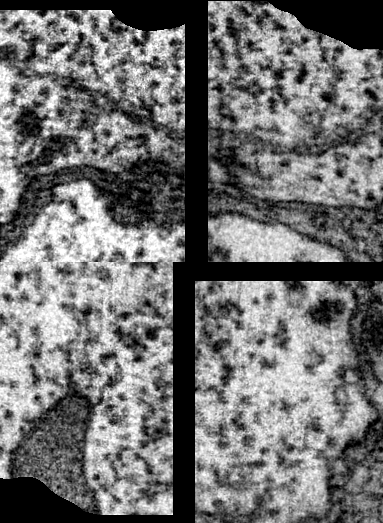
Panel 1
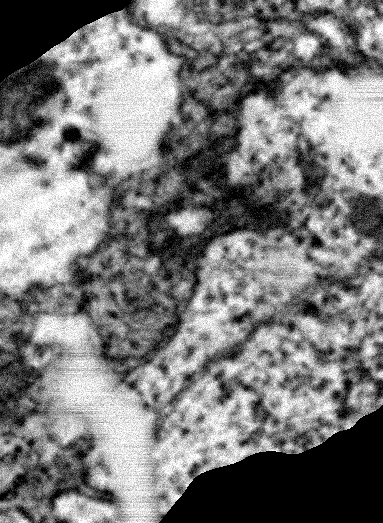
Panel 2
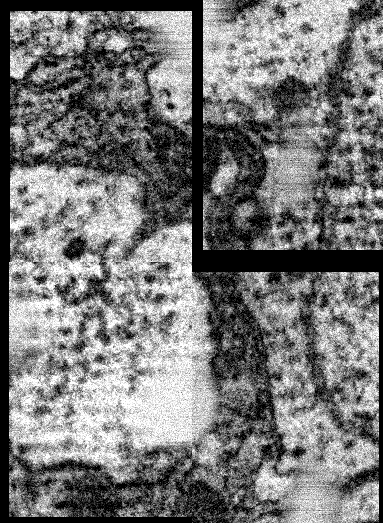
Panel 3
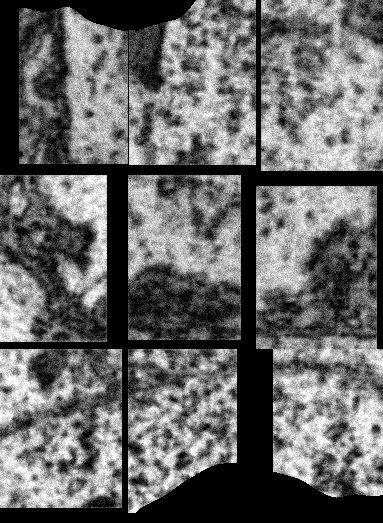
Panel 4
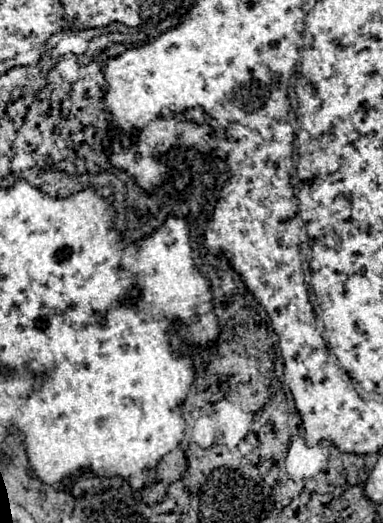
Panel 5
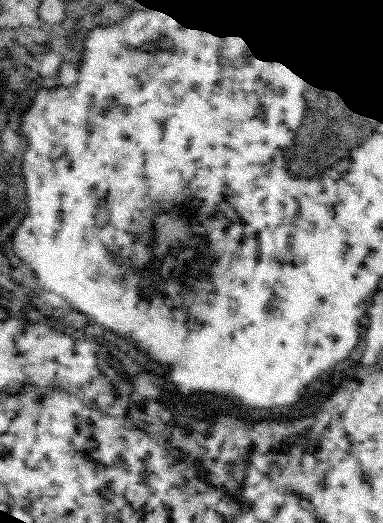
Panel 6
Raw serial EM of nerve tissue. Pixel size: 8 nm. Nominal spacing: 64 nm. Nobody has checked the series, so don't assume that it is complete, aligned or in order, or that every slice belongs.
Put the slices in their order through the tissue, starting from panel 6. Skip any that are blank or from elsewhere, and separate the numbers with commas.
6, 1, 4, 3, 5, 2

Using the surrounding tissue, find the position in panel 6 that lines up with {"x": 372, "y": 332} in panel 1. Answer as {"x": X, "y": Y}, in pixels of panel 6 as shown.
{"x": 12, "y": 206}

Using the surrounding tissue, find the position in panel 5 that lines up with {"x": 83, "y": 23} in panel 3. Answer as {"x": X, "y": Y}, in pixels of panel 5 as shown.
{"x": 41, "y": 31}

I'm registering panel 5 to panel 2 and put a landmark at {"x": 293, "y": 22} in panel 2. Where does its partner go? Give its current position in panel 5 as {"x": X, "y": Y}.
{"x": 40, "y": 74}

